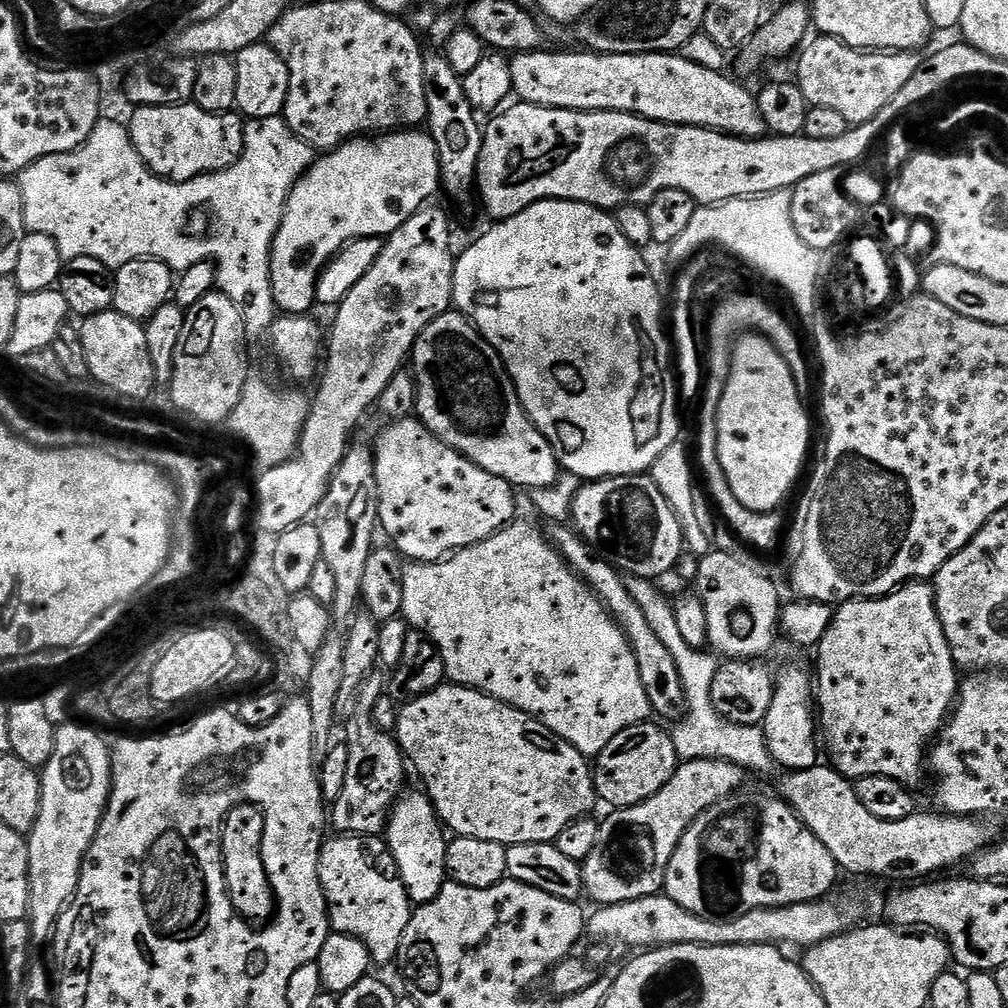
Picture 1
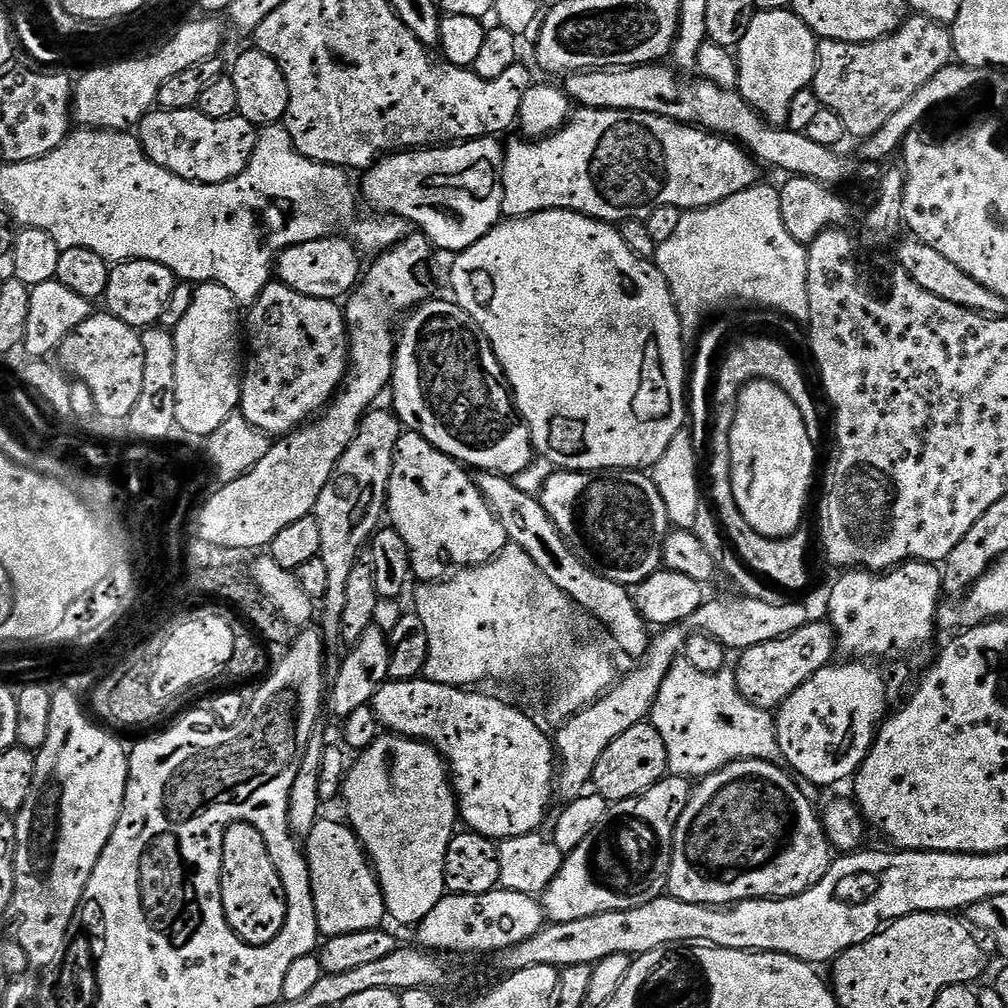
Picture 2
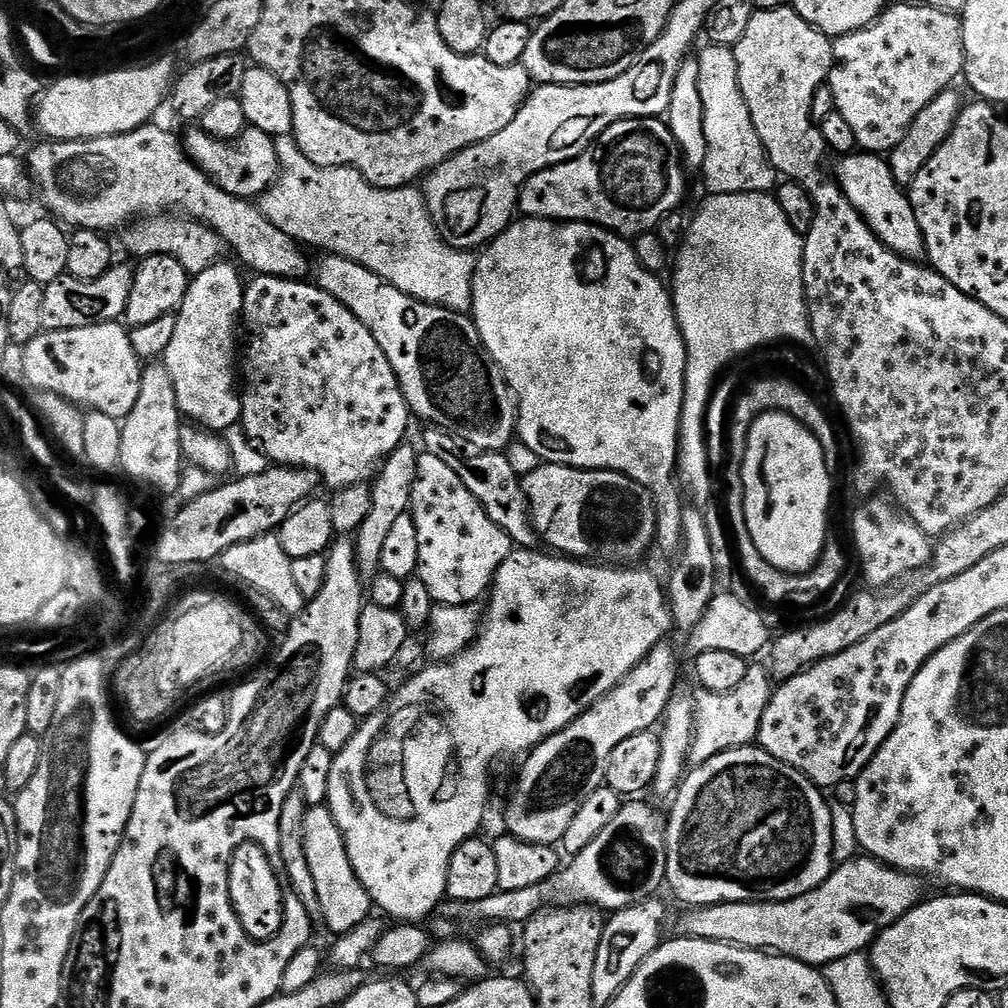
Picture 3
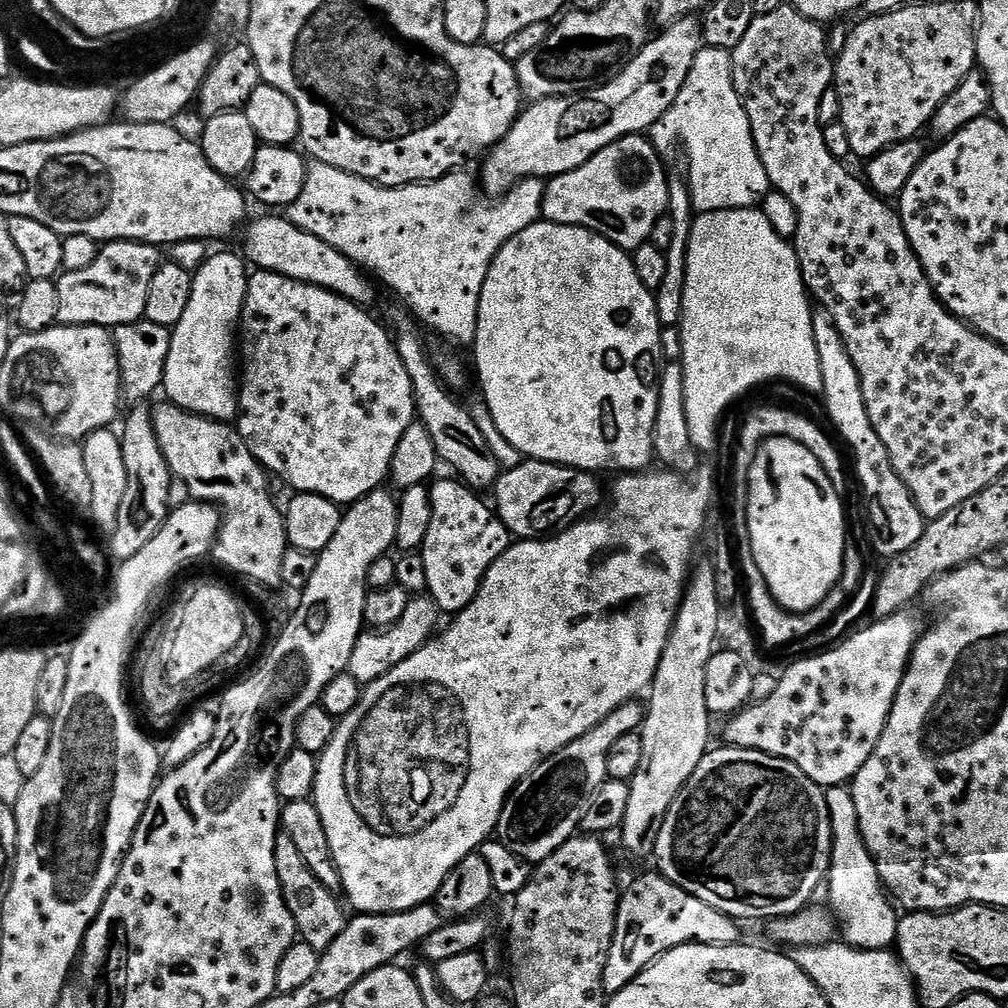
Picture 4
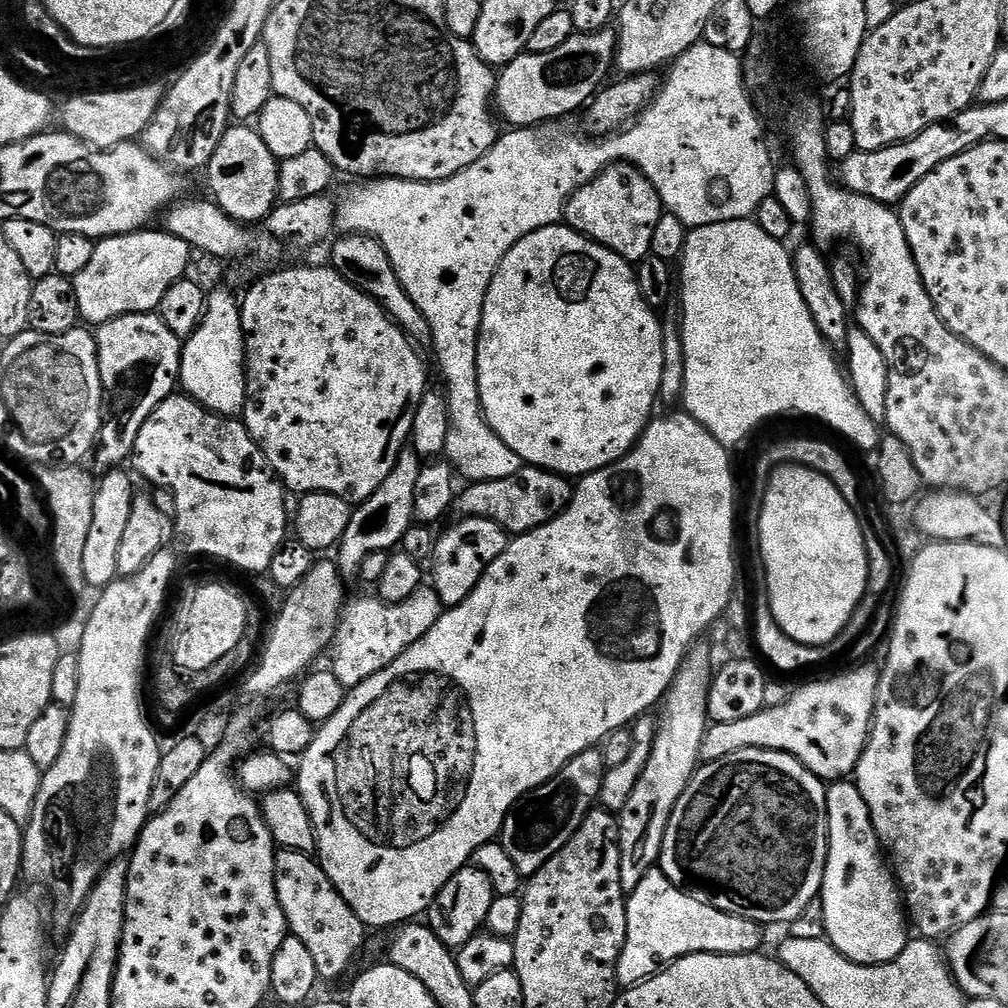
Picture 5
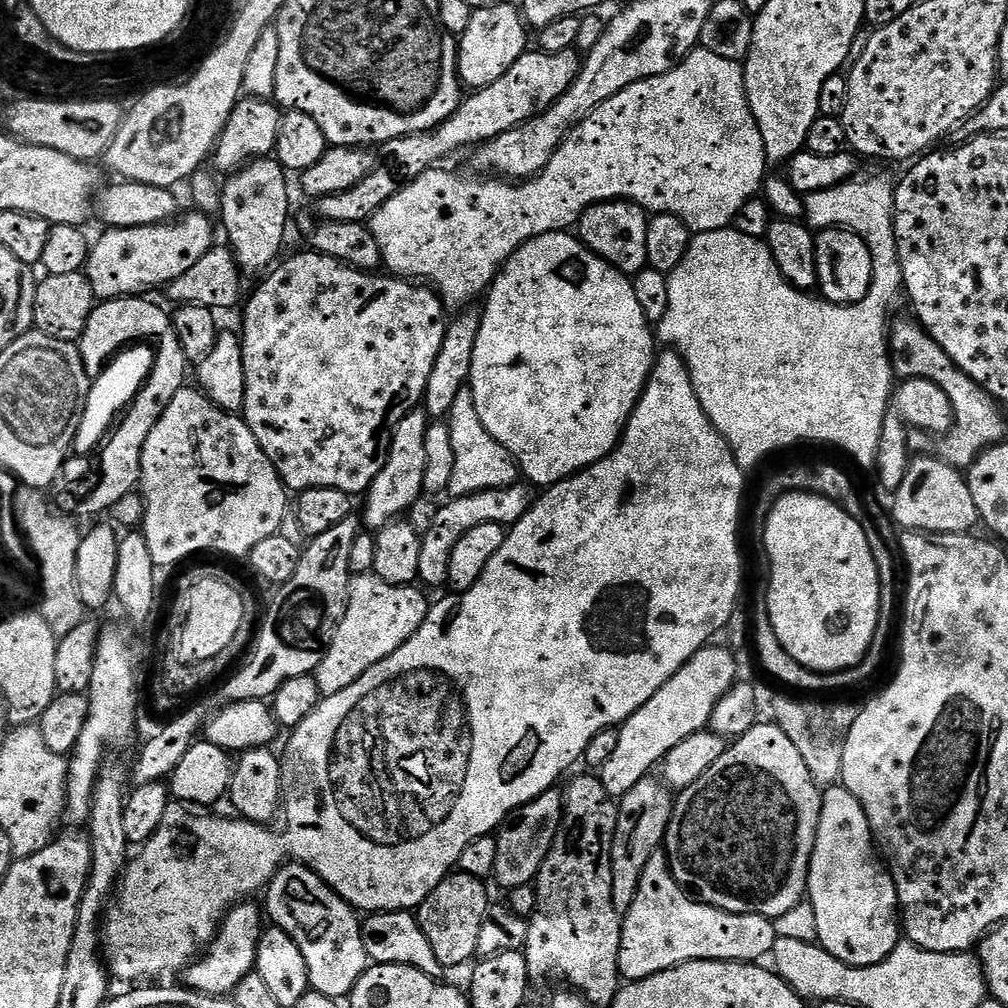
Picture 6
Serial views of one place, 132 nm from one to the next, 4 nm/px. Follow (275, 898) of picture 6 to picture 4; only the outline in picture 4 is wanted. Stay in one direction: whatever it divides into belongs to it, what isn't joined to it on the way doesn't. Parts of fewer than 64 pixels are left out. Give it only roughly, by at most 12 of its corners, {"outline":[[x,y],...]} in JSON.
{"outline":[[290,834],[274,864],[299,939],[324,952],[342,934],[345,905],[314,878]]}

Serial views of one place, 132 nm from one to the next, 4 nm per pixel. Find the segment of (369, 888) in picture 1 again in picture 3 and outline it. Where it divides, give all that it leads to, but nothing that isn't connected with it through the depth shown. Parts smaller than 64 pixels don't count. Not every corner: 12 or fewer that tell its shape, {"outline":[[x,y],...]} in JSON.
{"outline":[[327,806],[302,822],[319,919],[354,930],[374,905]]}

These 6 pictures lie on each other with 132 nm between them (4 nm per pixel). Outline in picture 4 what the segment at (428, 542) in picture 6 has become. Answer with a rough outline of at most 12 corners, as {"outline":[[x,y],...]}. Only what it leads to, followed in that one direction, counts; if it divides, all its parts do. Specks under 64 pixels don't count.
{"outline":[[525,459],[501,471],[494,511],[520,540],[601,507],[580,468]]}

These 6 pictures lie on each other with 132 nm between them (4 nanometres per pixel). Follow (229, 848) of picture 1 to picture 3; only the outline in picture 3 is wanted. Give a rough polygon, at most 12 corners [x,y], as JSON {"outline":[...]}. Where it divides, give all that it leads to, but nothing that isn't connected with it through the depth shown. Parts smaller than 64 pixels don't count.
{"outline":[[247,843],[228,867],[230,902],[250,939],[284,925],[286,888],[273,857]]}

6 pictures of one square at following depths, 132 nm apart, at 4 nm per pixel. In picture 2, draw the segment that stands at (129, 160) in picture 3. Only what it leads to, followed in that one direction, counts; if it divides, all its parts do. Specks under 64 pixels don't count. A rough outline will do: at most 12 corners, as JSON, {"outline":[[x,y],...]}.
{"outline":[[343,235],[294,244],[274,265],[298,294],[339,301],[362,279]]}

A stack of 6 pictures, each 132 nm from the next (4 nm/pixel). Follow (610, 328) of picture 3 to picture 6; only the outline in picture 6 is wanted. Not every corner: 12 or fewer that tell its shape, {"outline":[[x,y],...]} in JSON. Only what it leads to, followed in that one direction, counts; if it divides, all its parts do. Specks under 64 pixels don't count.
{"outline":[[567,231],[486,293],[470,387],[529,485],[608,455],[652,376],[631,279]]}

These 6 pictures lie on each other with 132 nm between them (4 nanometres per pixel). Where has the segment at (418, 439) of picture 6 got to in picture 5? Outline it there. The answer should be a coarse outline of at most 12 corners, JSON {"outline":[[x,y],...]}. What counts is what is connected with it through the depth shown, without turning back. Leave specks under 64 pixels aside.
{"outline":[[401,452],[386,482],[352,508],[341,577],[412,527],[421,457]]}

